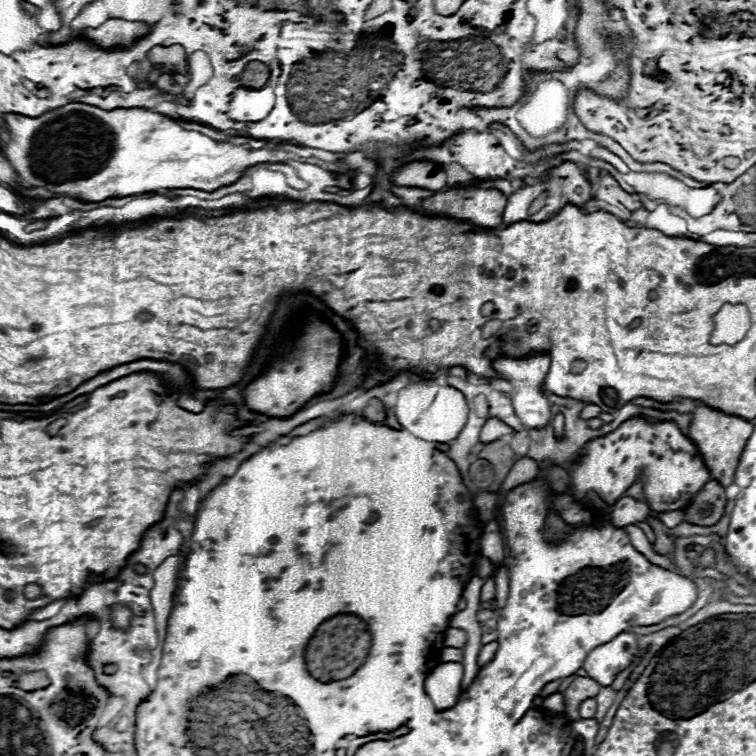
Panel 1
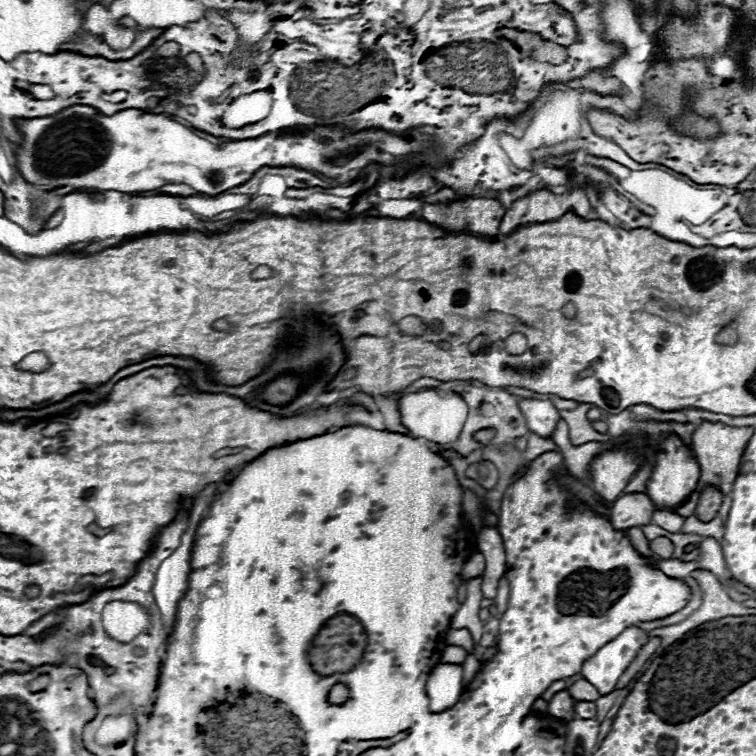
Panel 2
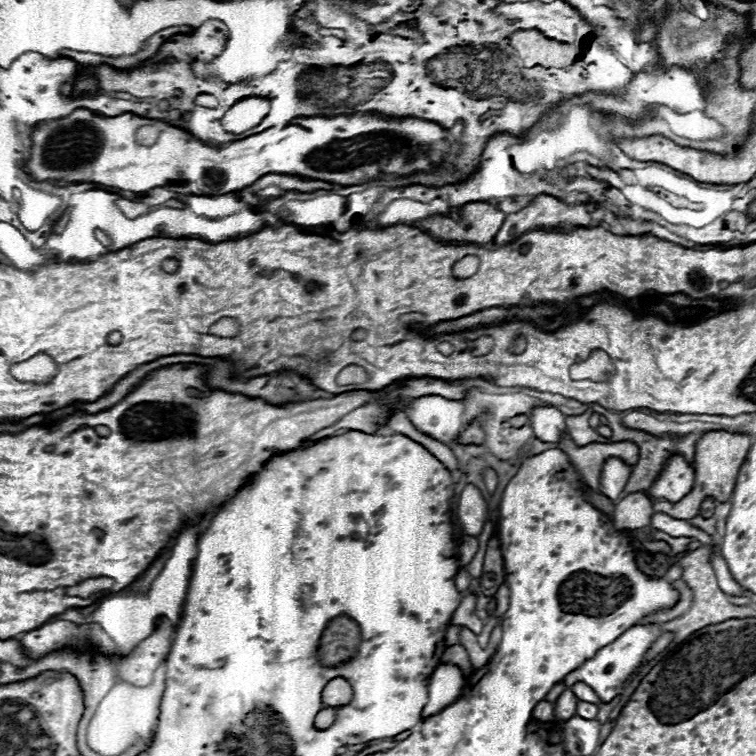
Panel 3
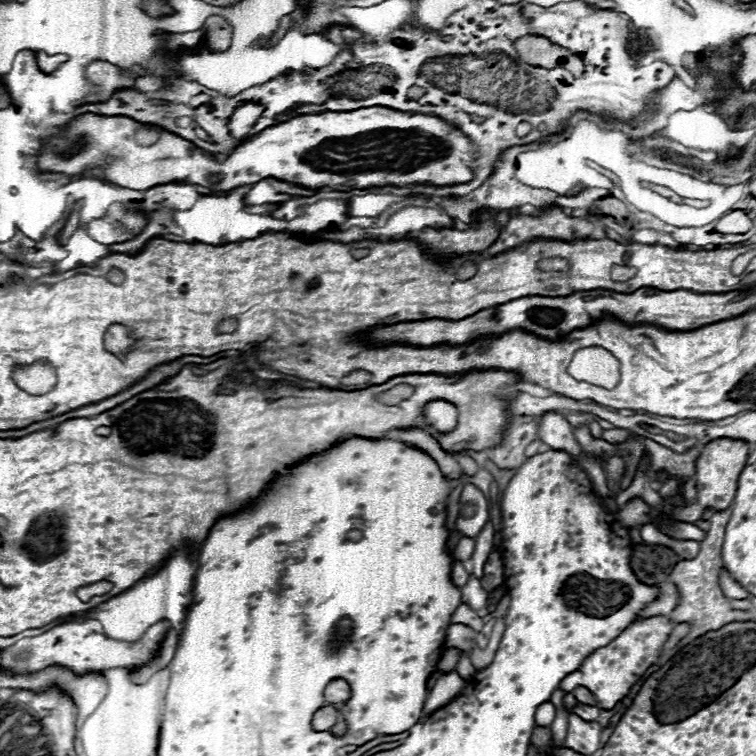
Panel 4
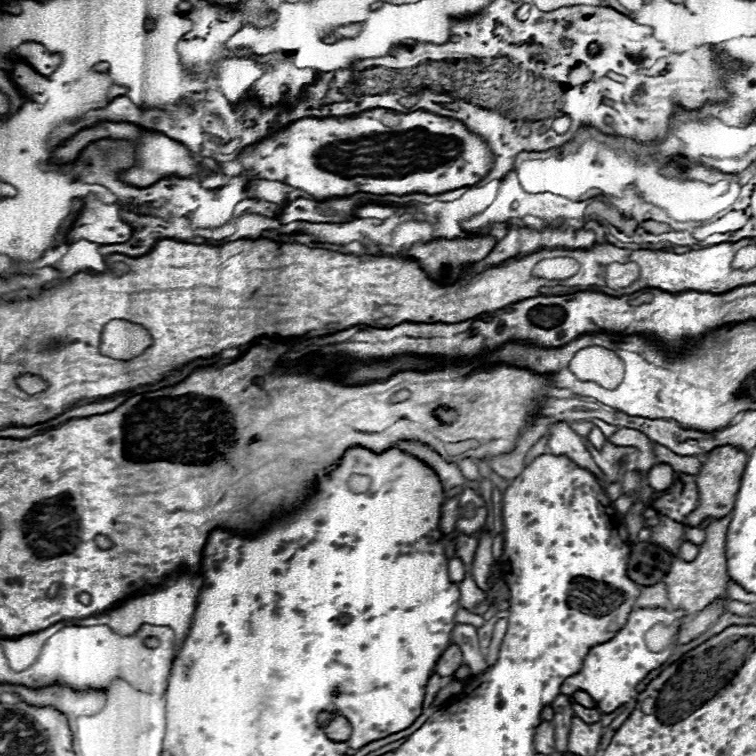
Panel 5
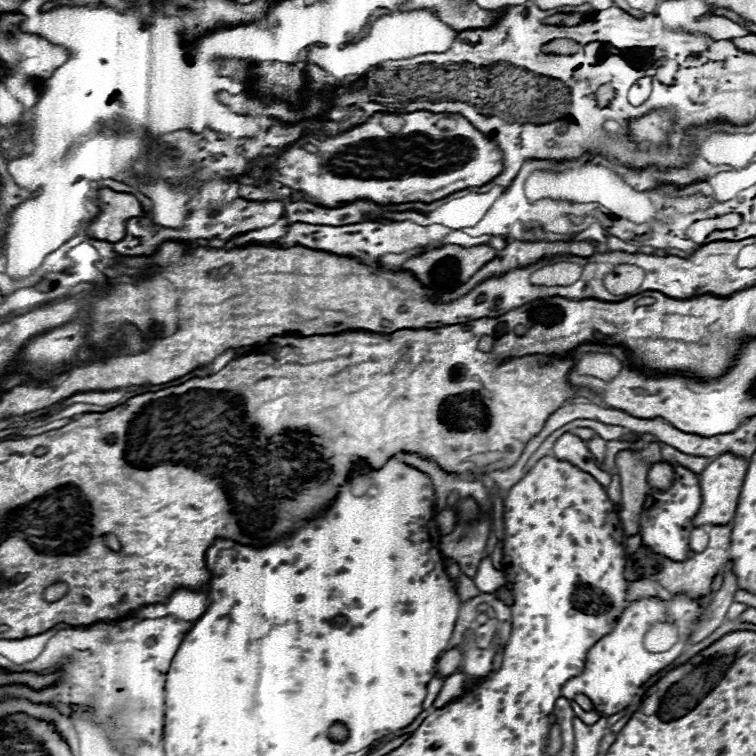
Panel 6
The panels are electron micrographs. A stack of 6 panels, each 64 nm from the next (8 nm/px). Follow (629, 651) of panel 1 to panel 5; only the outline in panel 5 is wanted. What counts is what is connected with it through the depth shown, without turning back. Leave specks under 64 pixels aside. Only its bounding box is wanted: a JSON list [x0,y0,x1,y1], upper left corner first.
[560,608,686,714]

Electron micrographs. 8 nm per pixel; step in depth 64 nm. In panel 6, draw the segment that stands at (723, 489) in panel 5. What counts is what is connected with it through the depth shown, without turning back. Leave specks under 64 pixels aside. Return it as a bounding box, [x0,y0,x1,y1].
[694,454,748,526]

